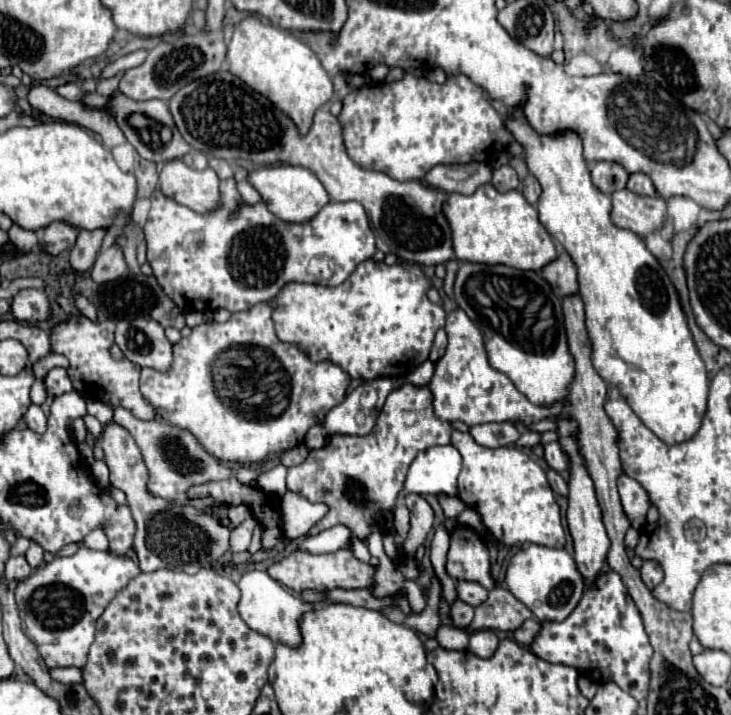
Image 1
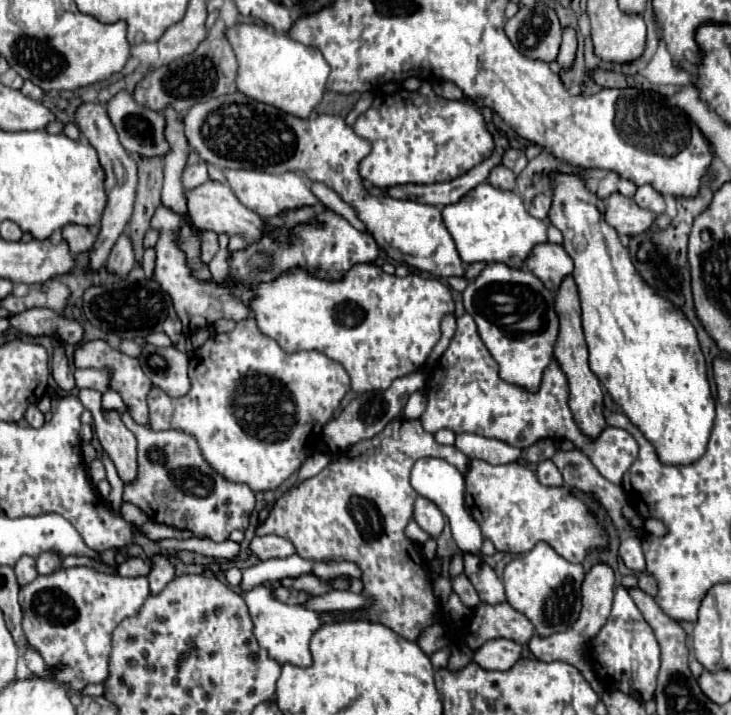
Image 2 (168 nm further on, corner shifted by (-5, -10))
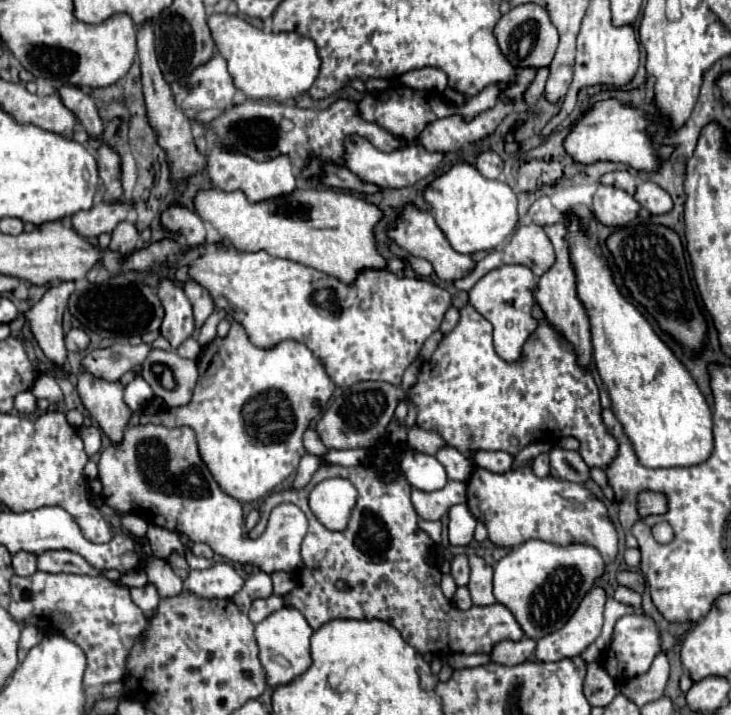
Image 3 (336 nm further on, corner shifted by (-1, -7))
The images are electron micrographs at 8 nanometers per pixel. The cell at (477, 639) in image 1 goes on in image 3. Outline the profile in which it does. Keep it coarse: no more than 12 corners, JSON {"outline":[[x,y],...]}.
{"outline":[[501,640],[491,660],[501,666],[525,662],[535,650],[535,640]]}

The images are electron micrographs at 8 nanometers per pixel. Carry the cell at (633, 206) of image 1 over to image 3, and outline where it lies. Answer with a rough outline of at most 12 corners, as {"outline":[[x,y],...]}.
{"outline":[[599,184],[593,212],[605,226],[625,226],[641,206],[615,186]]}

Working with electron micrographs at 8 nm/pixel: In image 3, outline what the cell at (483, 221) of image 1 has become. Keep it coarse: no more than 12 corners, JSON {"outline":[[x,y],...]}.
{"outline":[[455,164],[425,190],[459,254],[493,250],[519,222],[515,192]]}

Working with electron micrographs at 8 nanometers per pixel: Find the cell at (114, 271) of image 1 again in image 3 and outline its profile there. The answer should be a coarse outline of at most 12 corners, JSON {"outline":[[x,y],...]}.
{"outline":[[119,222],[109,250],[129,254],[139,242],[131,222]]}

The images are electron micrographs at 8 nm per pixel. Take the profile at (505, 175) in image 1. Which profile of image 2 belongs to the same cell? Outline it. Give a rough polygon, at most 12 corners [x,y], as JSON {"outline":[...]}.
{"outline":[[503,165],[491,169],[489,183],[515,189],[515,175]]}

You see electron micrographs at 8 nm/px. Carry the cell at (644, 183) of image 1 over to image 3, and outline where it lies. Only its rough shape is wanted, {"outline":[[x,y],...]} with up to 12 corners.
{"outline":[[649,180],[633,198],[651,214],[673,208],[671,196]]}

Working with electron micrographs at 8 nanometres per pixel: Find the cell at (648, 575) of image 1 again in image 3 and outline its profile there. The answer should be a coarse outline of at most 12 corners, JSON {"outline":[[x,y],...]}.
{"outline":[[639,572],[617,574],[621,586],[643,594],[645,578]]}

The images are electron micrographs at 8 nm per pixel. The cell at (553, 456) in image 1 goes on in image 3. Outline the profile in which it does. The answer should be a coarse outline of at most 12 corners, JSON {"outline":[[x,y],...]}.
{"outline":[[553,448],[551,476],[585,484],[589,466],[579,452]]}

